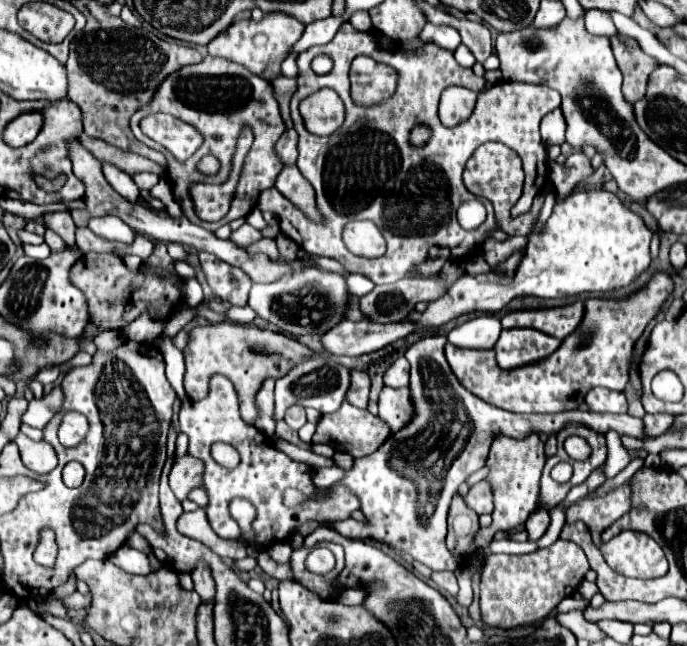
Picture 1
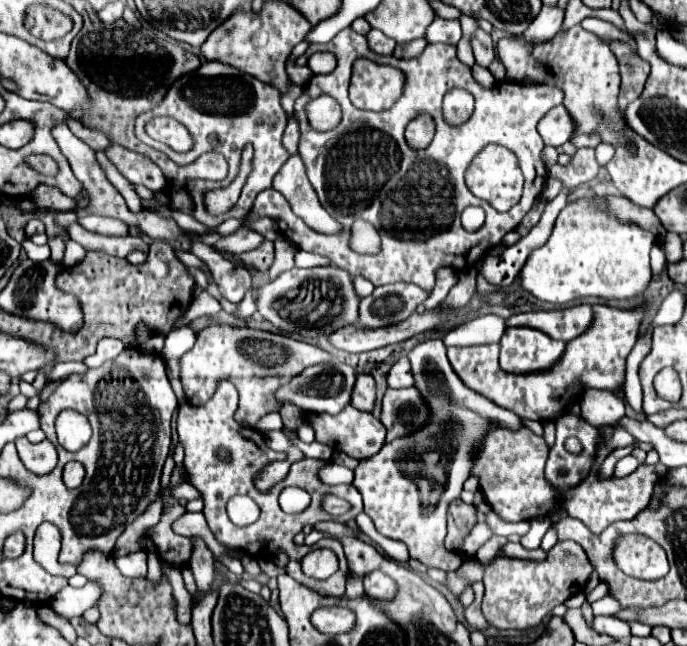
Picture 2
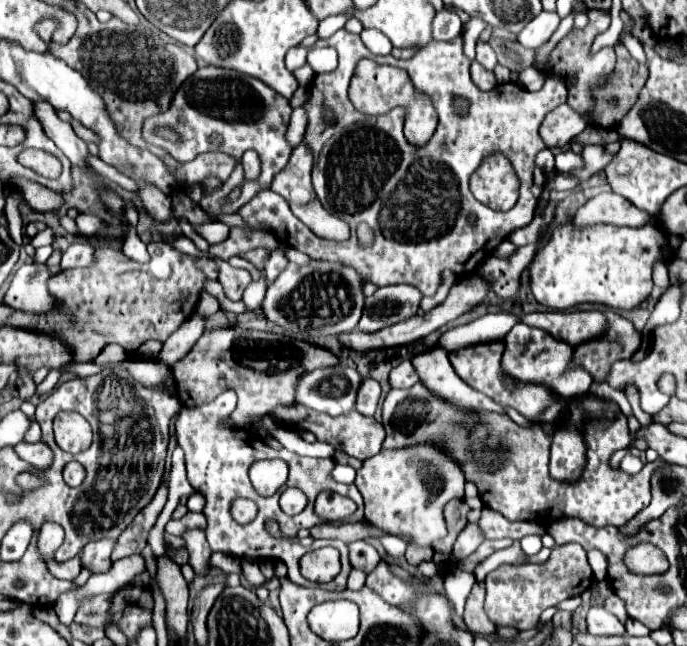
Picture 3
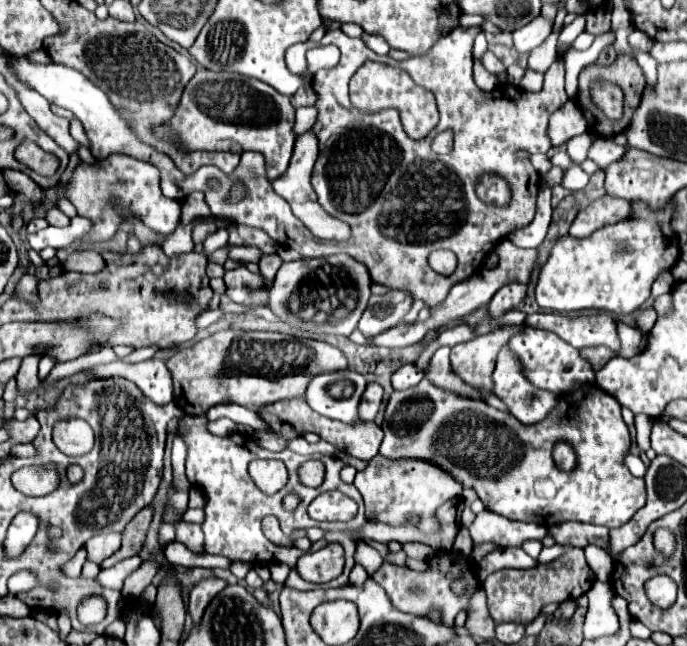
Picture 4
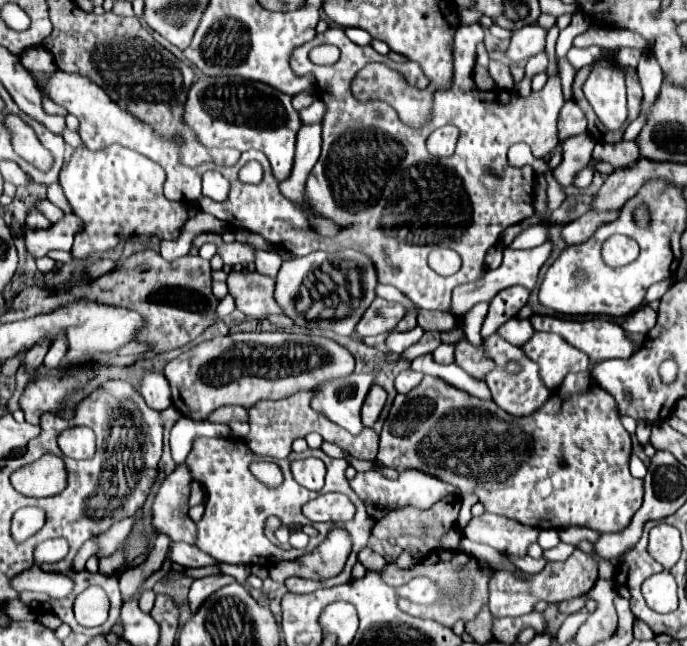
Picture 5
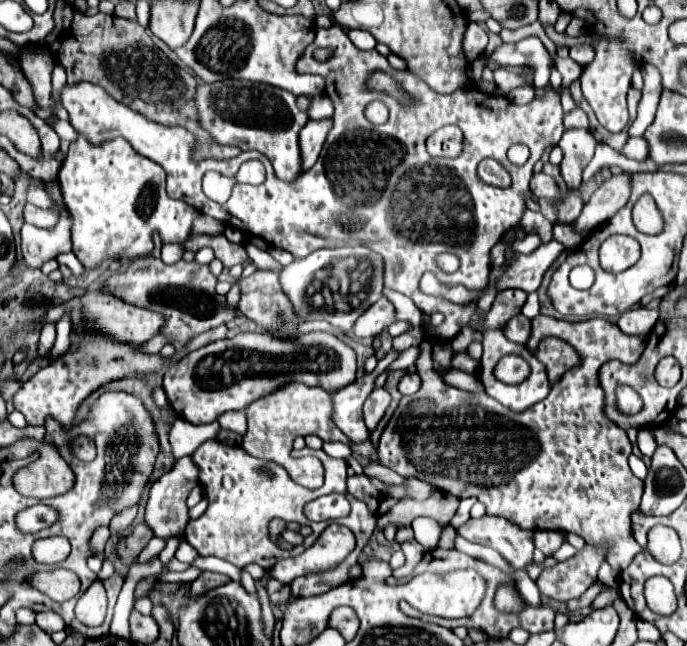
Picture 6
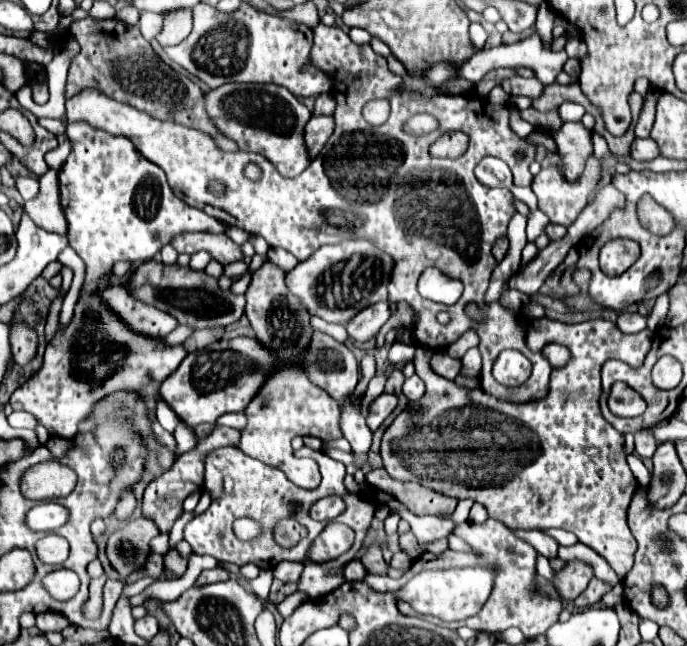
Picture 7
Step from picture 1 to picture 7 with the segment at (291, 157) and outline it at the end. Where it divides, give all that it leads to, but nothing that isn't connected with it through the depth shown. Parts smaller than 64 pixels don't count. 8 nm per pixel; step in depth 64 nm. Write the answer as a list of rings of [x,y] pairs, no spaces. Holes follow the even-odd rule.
[[[320,94],[316,98],[316,104],[314,104],[314,110],[312,110],[312,116],[332,116],[334,114],[334,98],[330,94]]]

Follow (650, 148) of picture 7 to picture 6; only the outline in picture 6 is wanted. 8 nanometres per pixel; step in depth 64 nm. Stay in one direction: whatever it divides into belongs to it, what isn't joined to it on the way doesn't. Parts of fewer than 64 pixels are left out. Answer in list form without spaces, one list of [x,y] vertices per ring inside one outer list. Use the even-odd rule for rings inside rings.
[[[628,138],[624,148],[620,150],[620,154],[630,160],[646,160],[648,158],[648,144],[644,138]]]

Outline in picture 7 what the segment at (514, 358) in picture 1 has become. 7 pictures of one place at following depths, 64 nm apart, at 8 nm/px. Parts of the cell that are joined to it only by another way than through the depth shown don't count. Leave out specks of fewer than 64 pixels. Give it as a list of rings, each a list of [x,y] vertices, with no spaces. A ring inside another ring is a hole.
[[[546,344],[542,348],[542,356],[550,362],[552,368],[564,368],[564,364],[568,364],[568,348],[560,344]]]

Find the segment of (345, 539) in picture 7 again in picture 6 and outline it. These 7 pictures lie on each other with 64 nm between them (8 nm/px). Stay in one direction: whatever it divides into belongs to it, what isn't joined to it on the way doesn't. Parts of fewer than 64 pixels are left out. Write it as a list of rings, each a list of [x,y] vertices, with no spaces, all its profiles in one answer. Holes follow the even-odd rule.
[[[332,522],[304,554],[278,560],[268,574],[282,584],[290,584],[298,576],[323,573],[342,562],[355,548],[355,542],[346,526]]]

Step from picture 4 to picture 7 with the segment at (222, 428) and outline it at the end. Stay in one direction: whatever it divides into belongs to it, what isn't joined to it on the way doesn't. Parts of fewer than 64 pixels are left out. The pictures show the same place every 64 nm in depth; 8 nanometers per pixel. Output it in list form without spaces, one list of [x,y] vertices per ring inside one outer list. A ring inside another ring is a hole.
[[[178,422],[176,430],[174,430],[174,440],[176,440],[176,454],[184,454],[190,452],[198,446],[198,434],[194,432],[194,428],[190,428],[184,422]]]

